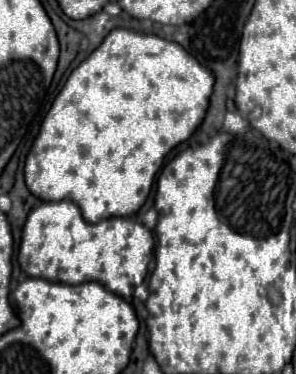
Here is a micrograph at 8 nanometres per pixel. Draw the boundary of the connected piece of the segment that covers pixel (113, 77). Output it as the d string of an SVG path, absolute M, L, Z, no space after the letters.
M113 28L105 36L101 46L97 50L93 50L69 74L65 86L61 88L61 92L53 100L51 110L43 118L39 134L37 134L29 154L27 154L27 160L25 160L25 184L27 184L29 192L33 196L45 200L45 202L55 202L55 200L75 202L79 206L83 218L87 222L91 222L91 224L95 224L95 222L99 222L103 218L111 218L111 216L133 216L143 206L143 202L147 200L147 196L151 192L151 186L153 186L153 178L161 170L163 160L169 154L169 150L173 150L177 144L187 140L195 132L195 128L201 124L201 120L205 118L205 112L207 112L207 106L209 106L209 96L213 92L213 82L215 82L213 74L207 68L203 68L189 52L185 52L177 42L163 40L163 38L155 36L155 34L137 34L137 32L131 32L131 30L125 30L125 28Z

